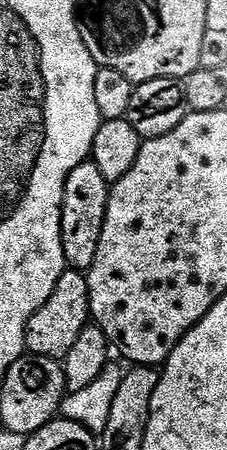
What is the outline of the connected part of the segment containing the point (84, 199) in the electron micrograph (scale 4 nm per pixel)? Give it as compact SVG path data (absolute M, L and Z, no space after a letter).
M90 159L70 171L62 199L62 251L67 268L87 271L94 263L94 255L98 255L98 243L102 239L109 192L110 183L102 179L102 171L98 171Z

